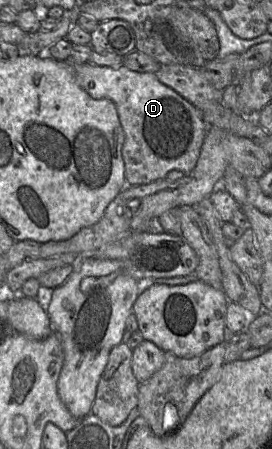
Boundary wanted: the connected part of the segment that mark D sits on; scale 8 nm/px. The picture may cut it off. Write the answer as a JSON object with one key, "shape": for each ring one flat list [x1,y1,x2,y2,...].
{"shape":[[70,62,84,90,95,99,110,99,116,106,125,133,122,154,126,185,150,184,167,179,172,170,190,173,195,168,209,130,199,108,161,83,156,73]]}

